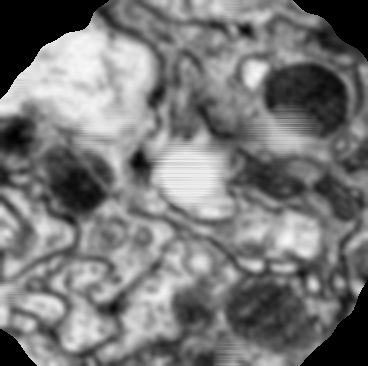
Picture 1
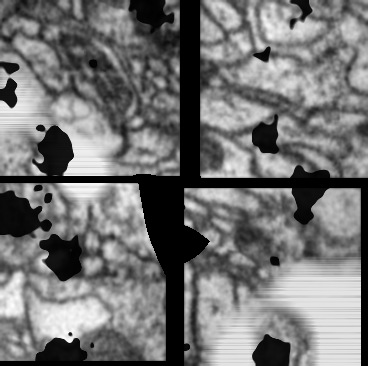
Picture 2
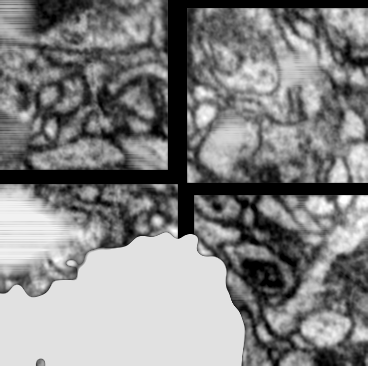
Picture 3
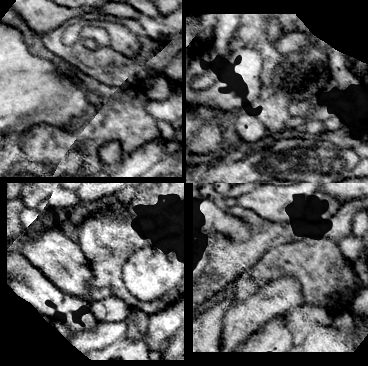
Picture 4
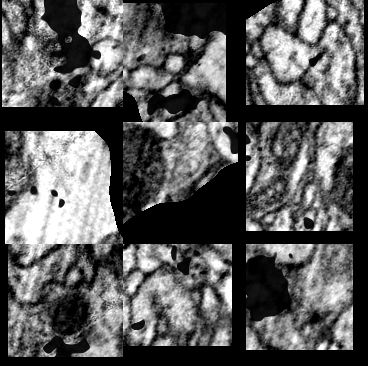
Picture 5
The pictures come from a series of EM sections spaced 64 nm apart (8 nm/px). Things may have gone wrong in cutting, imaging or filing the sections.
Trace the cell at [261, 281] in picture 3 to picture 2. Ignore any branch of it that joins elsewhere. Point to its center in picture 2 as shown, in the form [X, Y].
[43, 59]

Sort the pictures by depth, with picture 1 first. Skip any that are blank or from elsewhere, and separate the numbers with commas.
1, 5, 2, 4, 3

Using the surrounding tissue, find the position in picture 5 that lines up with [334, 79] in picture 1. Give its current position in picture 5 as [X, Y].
[148, 198]

